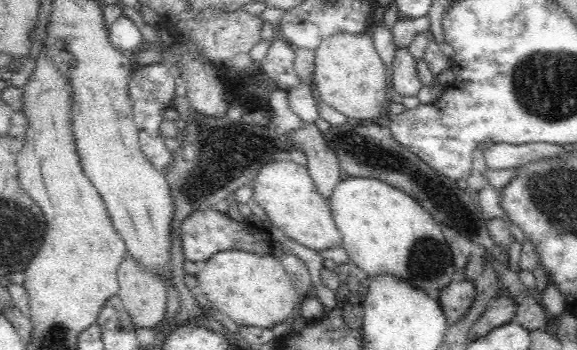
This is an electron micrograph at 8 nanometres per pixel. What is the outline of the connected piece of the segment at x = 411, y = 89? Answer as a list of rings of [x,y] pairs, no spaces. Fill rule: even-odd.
[[[396,48],[392,74],[392,87],[396,94],[404,97],[415,97],[420,93],[423,84],[418,76],[416,68],[418,59],[415,58],[409,48]]]

